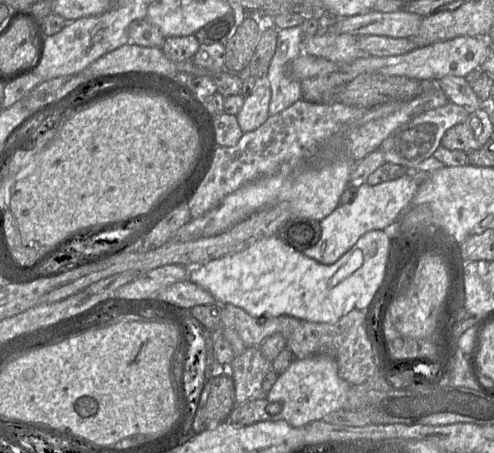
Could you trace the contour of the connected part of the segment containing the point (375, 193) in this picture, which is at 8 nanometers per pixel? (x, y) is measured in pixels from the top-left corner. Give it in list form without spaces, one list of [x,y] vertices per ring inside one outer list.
[[[408,169],[407,174],[395,180],[377,185],[364,183],[359,186],[353,201],[339,205],[331,214],[320,221],[322,229],[320,240],[302,253],[322,264],[333,264],[366,232],[390,230],[416,195],[417,181],[412,175],[417,175],[415,169]]]

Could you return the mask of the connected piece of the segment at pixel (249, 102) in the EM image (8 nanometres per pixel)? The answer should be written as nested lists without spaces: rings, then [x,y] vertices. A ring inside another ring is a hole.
[[[265,76],[260,85],[245,98],[242,109],[236,115],[243,133],[252,132],[266,122],[270,116],[271,96],[271,89]]]

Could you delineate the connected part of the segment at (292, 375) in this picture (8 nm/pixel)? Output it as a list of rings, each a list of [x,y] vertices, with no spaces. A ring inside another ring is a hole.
[[[316,355],[296,359],[283,374],[279,375],[266,395],[269,403],[280,403],[282,406],[281,411],[273,415],[270,421],[285,421],[292,427],[302,427],[324,419],[344,408],[350,387],[351,385],[340,377],[337,362],[332,356]]]

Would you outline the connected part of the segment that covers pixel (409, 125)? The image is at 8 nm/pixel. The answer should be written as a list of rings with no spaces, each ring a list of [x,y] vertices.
[[[451,101],[445,105],[426,111],[399,127],[379,146],[386,163],[399,164],[406,168],[415,168],[423,160],[433,156],[441,145],[441,140],[448,129],[462,123],[471,112]]]

